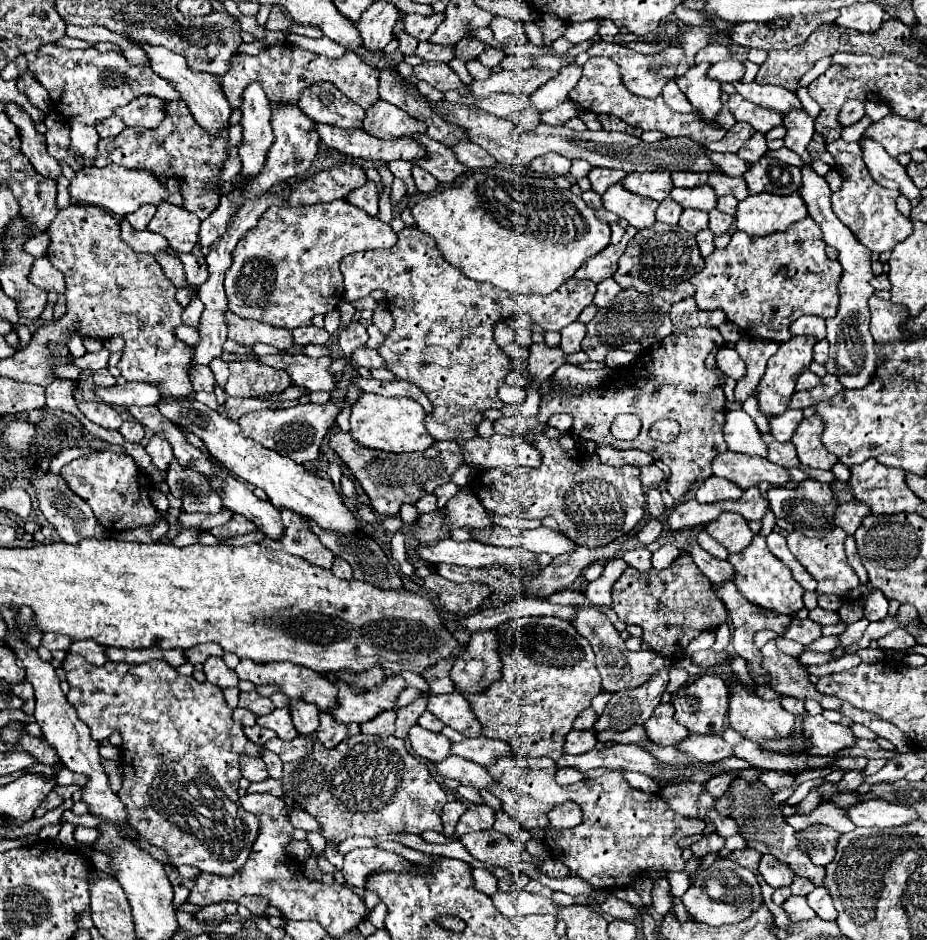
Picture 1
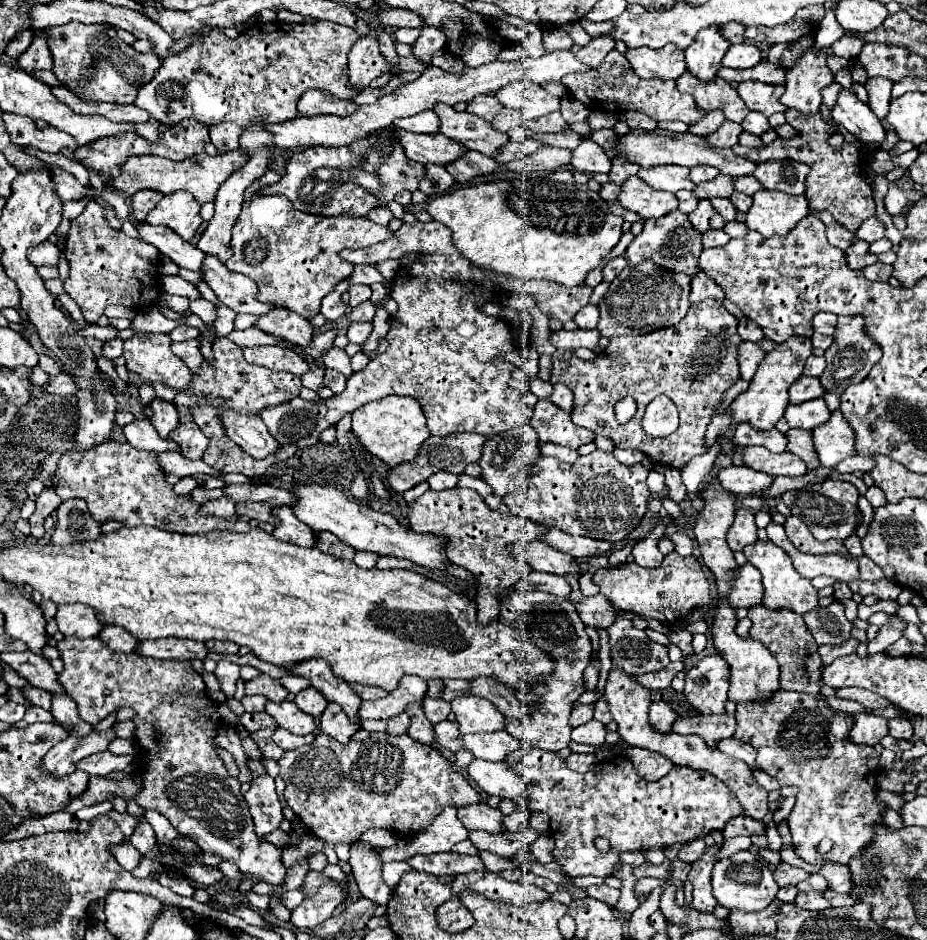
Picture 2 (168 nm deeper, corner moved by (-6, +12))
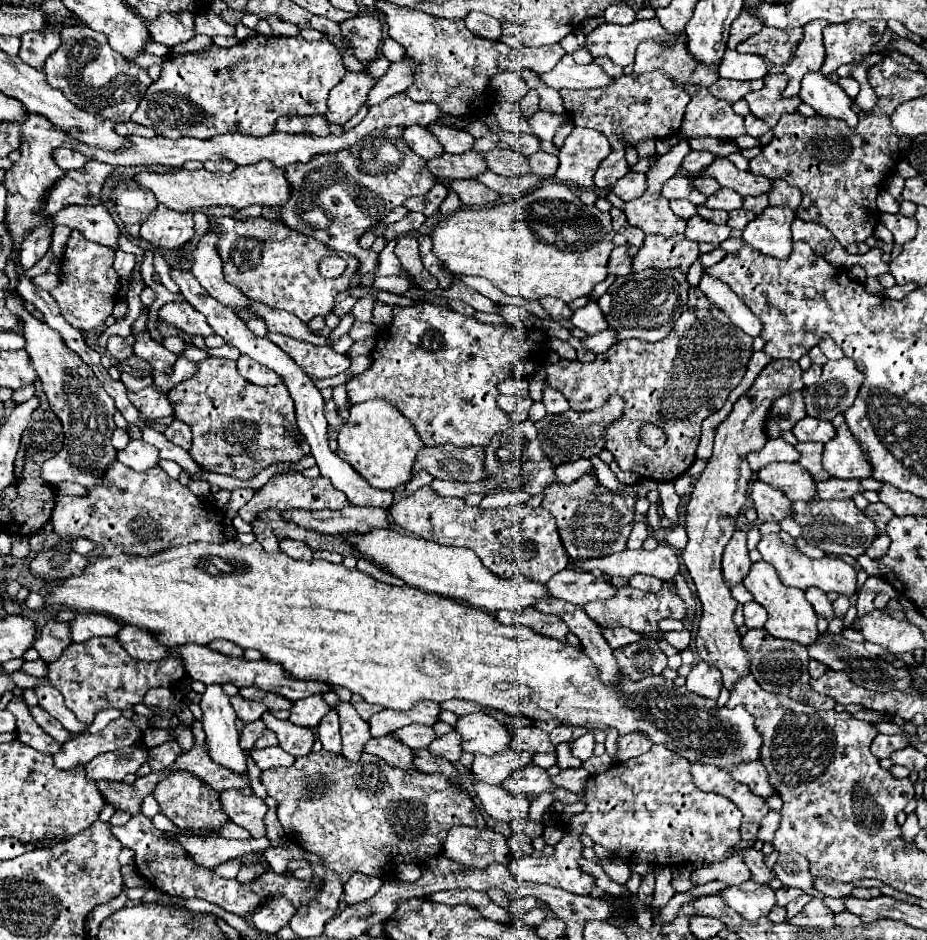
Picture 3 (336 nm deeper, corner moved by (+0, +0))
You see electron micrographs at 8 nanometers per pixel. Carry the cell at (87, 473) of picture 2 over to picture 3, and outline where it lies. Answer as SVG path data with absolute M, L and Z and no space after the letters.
M119 461L109 465L101 483L89 489L87 495L57 497L51 519L59 537L87 537L97 545L87 559L123 551L133 555L155 555L167 547L191 541L225 541L225 515L213 501L199 499L179 481L169 479L161 467L137 473Z

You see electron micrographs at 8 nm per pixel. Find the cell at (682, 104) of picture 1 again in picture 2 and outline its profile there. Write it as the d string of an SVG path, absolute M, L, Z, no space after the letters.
M685 73L677 79L677 87L683 93L693 95L697 107L701 107L705 113L709 111L723 111L725 121L741 123L747 117L747 107L739 99L737 91L723 79L711 79L711 81L701 81L691 73Z

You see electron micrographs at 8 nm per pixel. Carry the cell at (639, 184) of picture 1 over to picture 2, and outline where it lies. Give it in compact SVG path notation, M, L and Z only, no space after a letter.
M653 167L653 169L641 169L639 177L649 183L651 187L659 191L677 193L681 189L695 189L695 183L689 177L689 169L685 167Z

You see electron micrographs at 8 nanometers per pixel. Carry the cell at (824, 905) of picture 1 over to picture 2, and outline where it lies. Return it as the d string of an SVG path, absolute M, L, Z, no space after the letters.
M829 889L823 895L831 903L831 907L851 907L851 905L855 905L855 899L851 895L847 895L847 893L835 893L835 891Z

